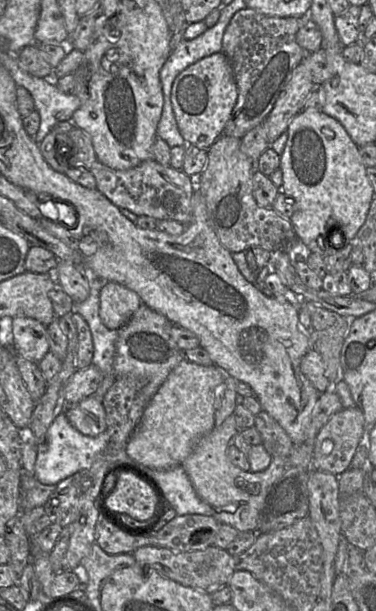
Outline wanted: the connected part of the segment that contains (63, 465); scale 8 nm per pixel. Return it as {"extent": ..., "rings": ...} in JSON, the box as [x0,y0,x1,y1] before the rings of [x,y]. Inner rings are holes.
{"extent":[35,413,109,485],"rings":[[[65,413],[59,414],[46,433],[45,441],[38,446],[35,461],[35,478],[44,485],[57,485],[67,477],[91,467],[109,440],[105,431],[95,437],[83,435],[69,422]]]}

